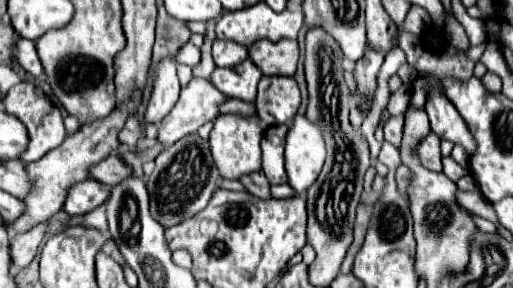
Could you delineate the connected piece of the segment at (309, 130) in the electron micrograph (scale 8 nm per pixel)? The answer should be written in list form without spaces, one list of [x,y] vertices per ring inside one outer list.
[[[297,115],[285,139],[285,171],[289,185],[303,193],[315,183],[325,163],[325,141],[321,129],[305,115]]]

